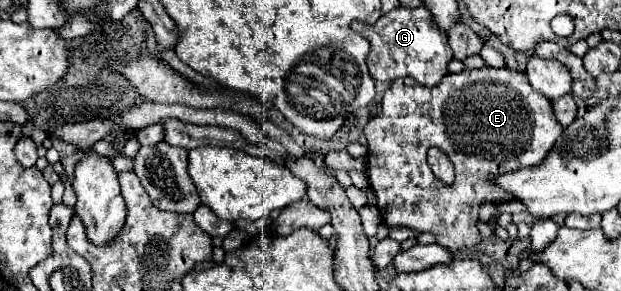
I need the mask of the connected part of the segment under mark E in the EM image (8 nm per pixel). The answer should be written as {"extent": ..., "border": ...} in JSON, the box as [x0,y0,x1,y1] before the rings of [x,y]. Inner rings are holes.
{"extent":[364,67,562,251],"border":[[[482,67],[474,71],[462,71],[456,75],[446,75],[436,87],[422,87],[418,81],[404,77],[396,79],[390,89],[384,93],[380,103],[380,113],[374,115],[366,127],[364,135],[370,147],[370,165],[366,175],[370,187],[378,195],[378,209],[388,227],[410,227],[418,231],[428,231],[436,235],[436,243],[456,251],[464,247],[474,247],[480,243],[480,233],[476,227],[478,209],[484,201],[500,203],[508,201],[504,189],[490,183],[492,177],[510,173],[522,167],[538,165],[546,159],[556,139],[562,135],[562,125],[554,119],[552,103],[534,91],[524,73],[512,71],[508,67]],[[430,147],[442,149],[456,169],[454,185],[446,187],[440,179],[434,177],[426,161],[426,151]]]}

